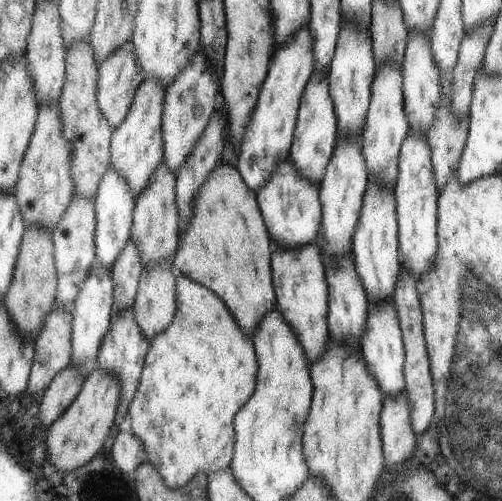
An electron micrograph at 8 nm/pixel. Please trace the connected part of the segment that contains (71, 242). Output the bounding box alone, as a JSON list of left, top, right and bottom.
[50,197,97,315]

